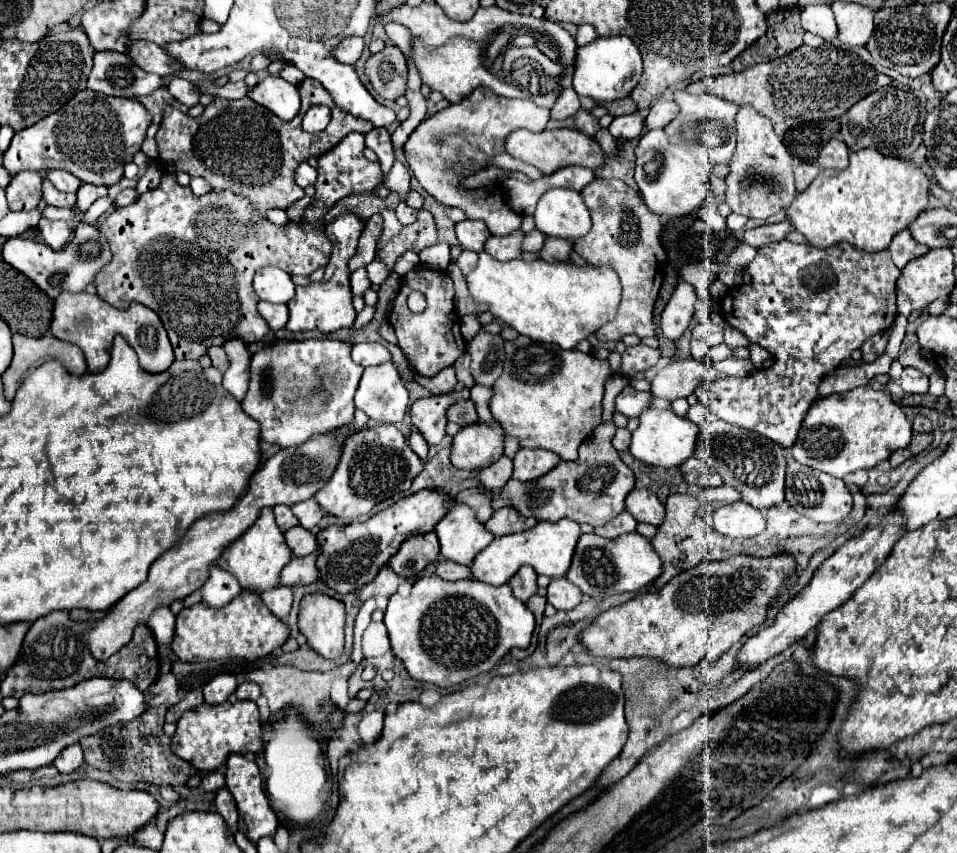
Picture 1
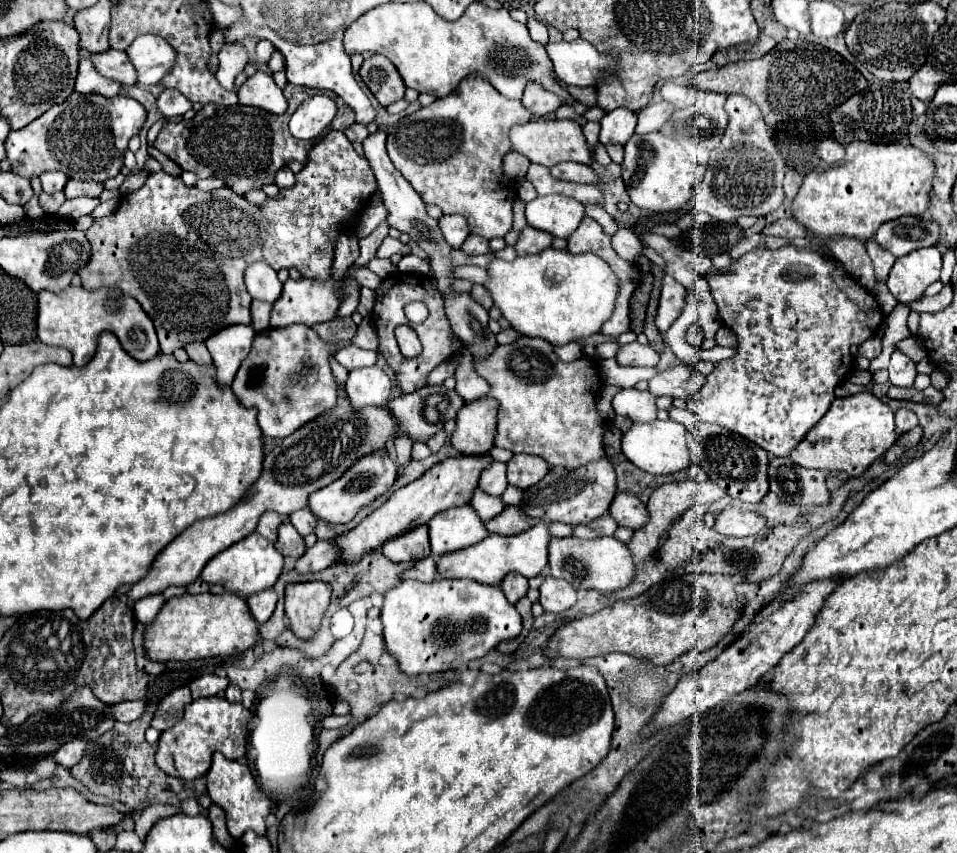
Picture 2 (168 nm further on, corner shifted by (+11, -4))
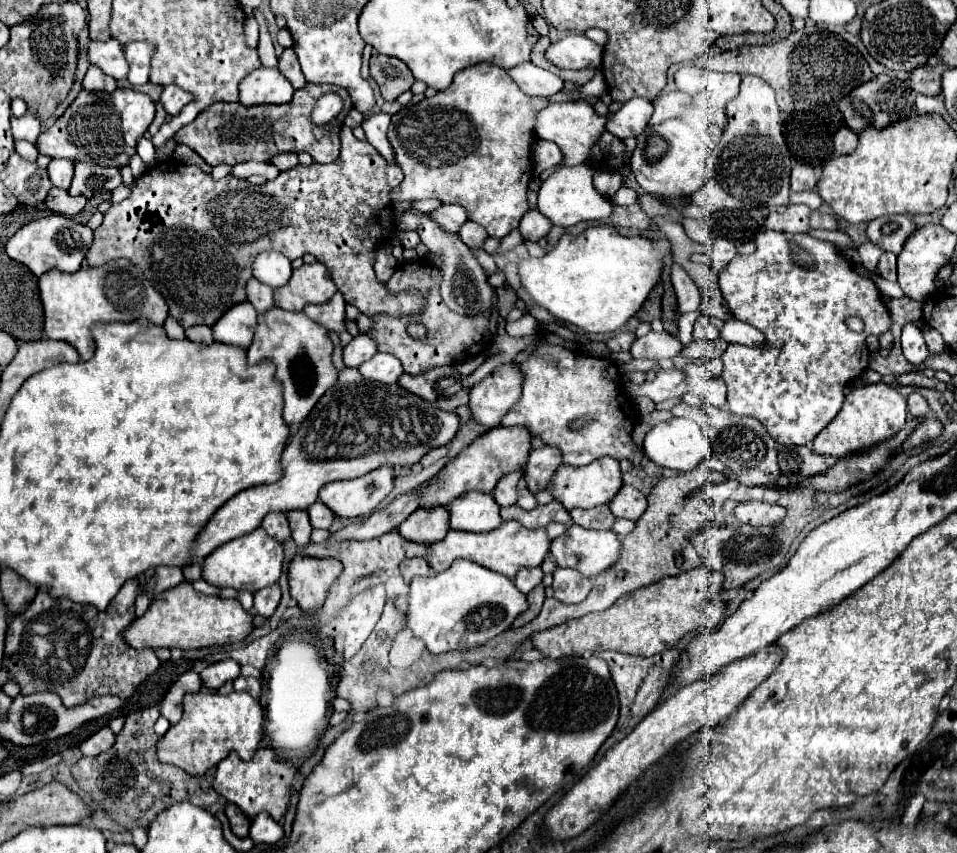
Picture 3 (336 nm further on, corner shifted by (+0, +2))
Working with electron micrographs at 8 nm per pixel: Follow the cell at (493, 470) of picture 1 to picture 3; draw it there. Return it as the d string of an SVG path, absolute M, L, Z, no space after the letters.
M514 471L514 473L508 473L504 479L498 481L496 489L494 489L494 499L500 507L510 507L516 503L518 499L518 491L516 491L516 485L518 485L518 479L522 477L520 471Z

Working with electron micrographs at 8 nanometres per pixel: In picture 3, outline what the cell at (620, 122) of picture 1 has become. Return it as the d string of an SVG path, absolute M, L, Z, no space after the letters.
M634 97L634 99L626 101L618 113L612 113L608 117L606 129L620 139L636 137L648 125L652 111L654 111L652 101L648 101L644 97Z

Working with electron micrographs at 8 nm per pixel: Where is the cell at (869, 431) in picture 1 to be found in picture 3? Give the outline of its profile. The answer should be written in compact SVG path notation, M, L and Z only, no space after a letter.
M882 381L874 385L856 387L846 395L840 415L836 415L836 419L832 419L832 423L828 423L828 427L824 427L820 435L816 435L810 447L814 453L842 459L856 451L864 451L884 439L890 439L894 433L898 433L904 427L906 415L908 415L906 397L902 397L894 387Z

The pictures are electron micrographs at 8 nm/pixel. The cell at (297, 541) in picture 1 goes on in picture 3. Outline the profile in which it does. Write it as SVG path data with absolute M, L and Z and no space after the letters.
M294 509L288 513L288 521L290 521L290 529L292 529L292 539L296 541L296 545L304 547L306 543L310 543L312 525L310 525L308 513Z

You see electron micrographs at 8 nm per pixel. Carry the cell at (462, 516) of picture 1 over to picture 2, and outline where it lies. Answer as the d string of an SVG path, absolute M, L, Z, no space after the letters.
M471 505L453 507L437 513L429 521L431 555L441 557L445 553L467 549L489 535Z

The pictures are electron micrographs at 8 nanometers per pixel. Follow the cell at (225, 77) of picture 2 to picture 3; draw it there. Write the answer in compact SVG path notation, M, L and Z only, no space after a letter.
M248 17L246 21L246 27L244 27L244 33L246 33L246 41L250 47L256 47L258 45L258 23L254 17Z

